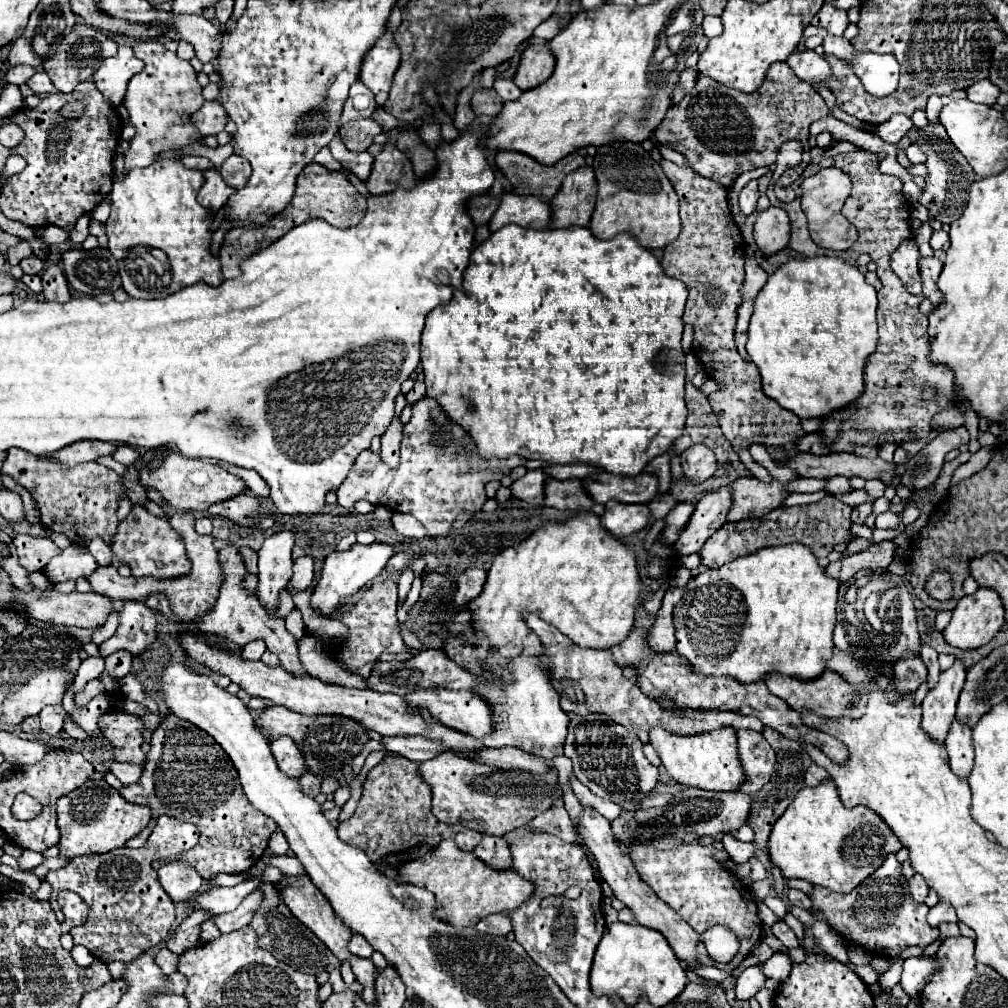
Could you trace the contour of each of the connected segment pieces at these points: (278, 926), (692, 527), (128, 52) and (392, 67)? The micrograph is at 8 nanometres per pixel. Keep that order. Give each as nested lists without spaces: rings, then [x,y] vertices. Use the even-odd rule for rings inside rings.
[[[260,884],[260,888],[264,890],[264,902],[262,906],[256,910],[250,926],[256,930],[256,934],[260,936],[260,946],[270,950],[278,960],[282,960],[284,964],[306,972],[306,974],[318,974],[320,970],[332,970],[336,966],[340,966],[338,958],[302,924],[296,920],[296,916],[288,910],[288,906],[282,902],[282,898],[278,896],[274,884]]]
[[[722,486],[714,492],[706,492],[698,502],[696,510],[676,540],[676,554],[686,556],[698,552],[704,542],[726,522],[726,514],[730,512],[730,486]]]
[[[120,46],[116,56],[106,58],[102,66],[94,72],[94,84],[104,94],[106,102],[114,108],[122,104],[128,82],[134,74],[144,70],[144,62],[138,60],[130,46]]]
[[[386,32],[378,40],[378,46],[374,46],[364,58],[360,80],[364,86],[368,86],[376,94],[378,106],[386,102],[386,96],[388,96],[394,72],[398,70],[400,58],[400,50],[390,32]]]

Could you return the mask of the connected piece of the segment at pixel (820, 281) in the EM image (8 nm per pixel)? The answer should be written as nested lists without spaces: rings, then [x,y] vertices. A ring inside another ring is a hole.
[[[792,258],[782,264],[754,298],[746,352],[758,366],[764,392],[800,418],[818,418],[856,400],[864,390],[864,364],[876,350],[876,290],[866,284],[858,266],[842,258]]]

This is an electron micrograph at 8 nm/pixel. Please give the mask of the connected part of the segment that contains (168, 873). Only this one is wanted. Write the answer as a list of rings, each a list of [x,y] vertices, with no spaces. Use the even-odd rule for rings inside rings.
[[[170,862],[160,866],[158,882],[174,902],[188,902],[202,888],[200,874],[182,862]]]

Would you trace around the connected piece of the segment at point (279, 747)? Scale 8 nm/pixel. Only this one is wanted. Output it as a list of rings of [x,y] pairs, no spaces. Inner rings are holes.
[[[272,738],[270,742],[274,758],[276,758],[275,760],[282,772],[290,774],[290,776],[302,776],[302,774],[306,772],[306,766],[302,764],[302,762],[304,762],[302,752],[295,746],[292,738]],[[298,768],[300,768],[300,770],[304,768],[302,774],[300,774]],[[292,770],[294,770],[296,774],[294,774]]]

